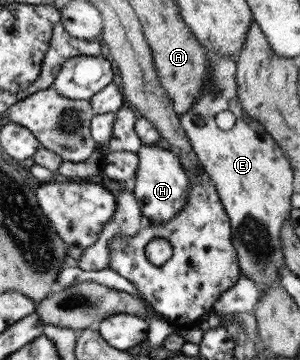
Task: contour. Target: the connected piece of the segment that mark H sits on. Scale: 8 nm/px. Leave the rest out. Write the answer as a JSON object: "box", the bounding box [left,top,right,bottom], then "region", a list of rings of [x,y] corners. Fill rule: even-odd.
{"box":[131,143,189,225],"region":[[[142,143],[137,156],[138,169],[131,183],[131,189],[139,202],[139,209],[143,217],[153,221],[153,225],[161,225],[172,219],[185,205],[189,181],[187,173],[176,152],[161,147],[159,143],[153,145]]]}

